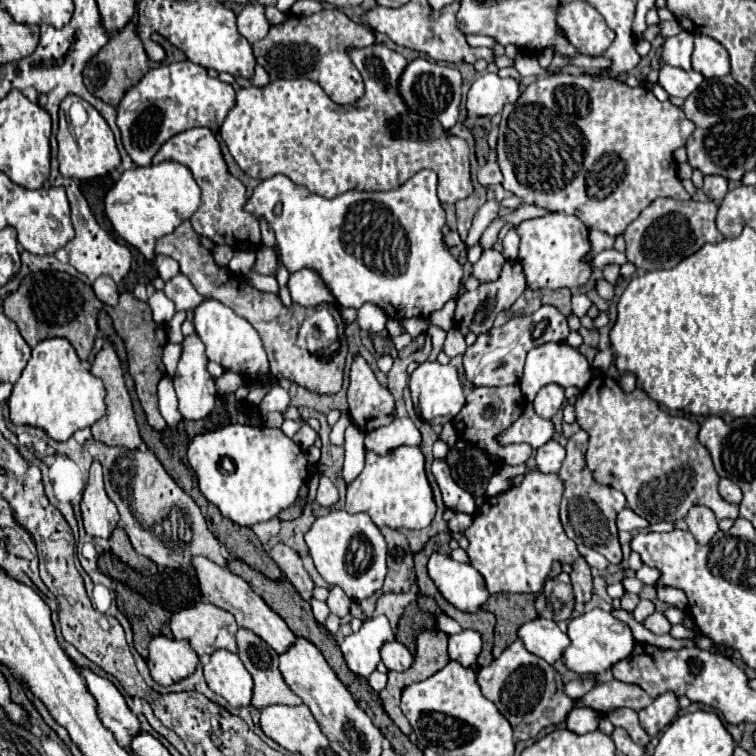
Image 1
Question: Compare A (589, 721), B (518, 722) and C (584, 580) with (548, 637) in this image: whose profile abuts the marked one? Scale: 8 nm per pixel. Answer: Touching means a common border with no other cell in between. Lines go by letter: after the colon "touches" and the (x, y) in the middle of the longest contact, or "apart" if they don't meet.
A: apart
B: touches (532, 652)
C: apart

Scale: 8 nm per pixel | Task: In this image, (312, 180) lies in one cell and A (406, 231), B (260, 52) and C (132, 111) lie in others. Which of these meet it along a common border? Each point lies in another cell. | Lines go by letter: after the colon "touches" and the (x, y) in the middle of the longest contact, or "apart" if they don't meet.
A: touches (355, 189)
B: touches (323, 89)
C: touches (230, 110)

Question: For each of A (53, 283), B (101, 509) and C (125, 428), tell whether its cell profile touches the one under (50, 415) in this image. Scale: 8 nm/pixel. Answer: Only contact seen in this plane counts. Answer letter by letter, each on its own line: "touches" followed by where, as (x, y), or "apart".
A: touches (67, 340)
B: apart
C: touches (104, 396)

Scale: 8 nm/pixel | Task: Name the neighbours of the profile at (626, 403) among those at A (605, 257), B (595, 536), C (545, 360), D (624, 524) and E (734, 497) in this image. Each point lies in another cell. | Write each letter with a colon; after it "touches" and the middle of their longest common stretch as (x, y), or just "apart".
A: apart
B: touches (593, 475)
C: touches (587, 383)
D: touches (638, 514)
E: touches (723, 498)

